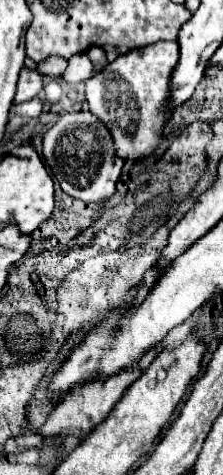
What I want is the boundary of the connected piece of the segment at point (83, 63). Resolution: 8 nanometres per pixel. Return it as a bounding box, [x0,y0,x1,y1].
[59,53,93,83]

